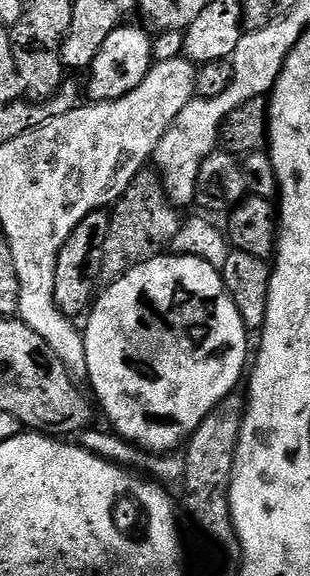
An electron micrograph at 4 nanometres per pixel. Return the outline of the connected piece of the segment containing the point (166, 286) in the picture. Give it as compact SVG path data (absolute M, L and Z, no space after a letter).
M163 253L154 259L145 259L143 263L137 263L128 273L120 276L116 282L109 284L105 290L103 295L101 292L97 296L92 310L85 320L85 322L87 321L86 327L84 323L86 356L88 357L88 365L84 371L87 376L90 375L91 388L89 387L89 390L100 408L101 414L102 411L106 414L107 421L111 423L109 426L123 439L134 443L137 447L142 447L145 451L177 452L189 440L190 435L196 433L196 429L202 424L204 417L208 417L208 413L212 413L212 409L216 409L216 405L220 405L220 401L235 394L237 387L234 386L241 379L243 382L244 372L248 367L248 355L246 359L248 332L244 321L240 321L240 313L236 313L236 305L226 291L219 268L200 261L196 257Z

